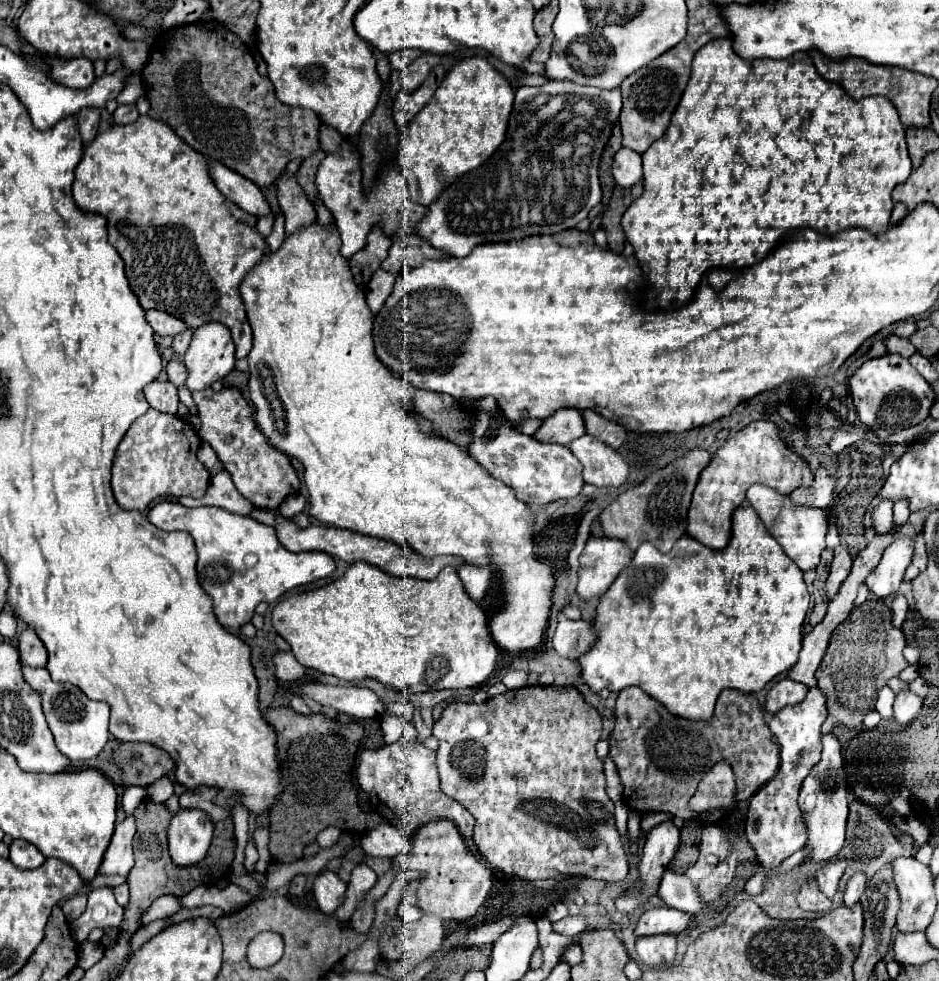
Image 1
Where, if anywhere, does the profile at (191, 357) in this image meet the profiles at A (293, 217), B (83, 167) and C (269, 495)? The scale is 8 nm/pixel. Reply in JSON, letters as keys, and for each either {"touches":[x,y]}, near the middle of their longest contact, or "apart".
{"A":"apart","B":{"touches":[226,327]},"C":{"touches":[201,389]}}

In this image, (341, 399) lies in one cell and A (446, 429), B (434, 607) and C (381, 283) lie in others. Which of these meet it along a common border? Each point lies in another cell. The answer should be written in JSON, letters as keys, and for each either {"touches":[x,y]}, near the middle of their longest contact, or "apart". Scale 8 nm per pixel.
{"A":{"touches":[451,440]},"B":{"touches":[492,636]},"C":{"touches":[367,303]}}

